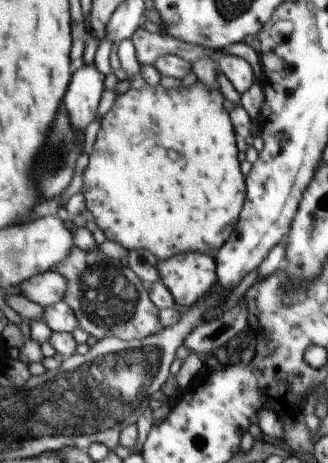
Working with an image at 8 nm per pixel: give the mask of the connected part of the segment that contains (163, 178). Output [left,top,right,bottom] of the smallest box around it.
[79,81,246,261]

